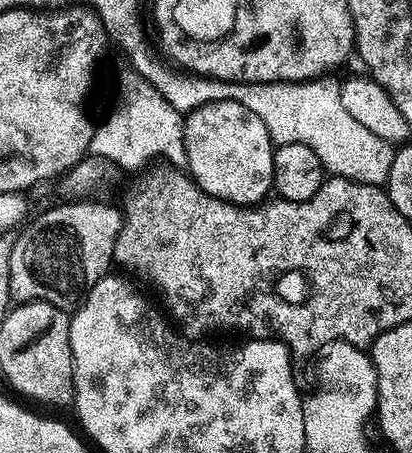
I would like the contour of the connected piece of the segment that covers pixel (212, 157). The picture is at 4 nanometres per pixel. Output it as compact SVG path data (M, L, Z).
M222 100L214 104L202 104L202 108L192 110L184 119L186 170L196 185L210 196L220 198L223 202L232 202L235 206L255 207L263 203L273 193L272 177L274 176L274 143L266 124L250 112L250 108L242 108L242 104L234 104L234 100Z

